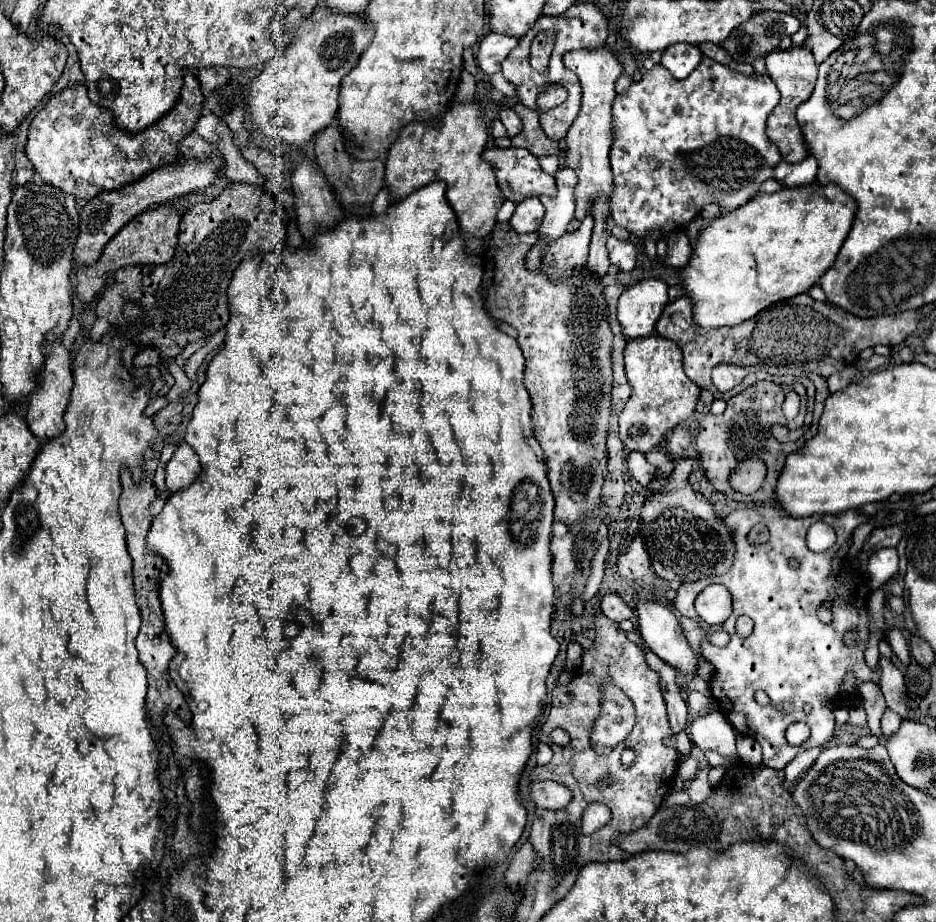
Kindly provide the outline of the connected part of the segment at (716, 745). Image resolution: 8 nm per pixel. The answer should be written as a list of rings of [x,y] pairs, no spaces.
[[[712,711],[702,717],[696,717],[690,723],[690,733],[692,733],[694,745],[700,747],[702,751],[714,749],[728,761],[734,761],[738,757],[736,731],[720,711]]]

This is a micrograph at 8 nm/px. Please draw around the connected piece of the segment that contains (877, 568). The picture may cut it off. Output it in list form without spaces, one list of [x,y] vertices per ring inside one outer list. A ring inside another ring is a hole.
[[[878,549],[868,561],[870,587],[876,589],[878,585],[890,581],[896,571],[898,571],[898,553],[896,553],[896,549]]]

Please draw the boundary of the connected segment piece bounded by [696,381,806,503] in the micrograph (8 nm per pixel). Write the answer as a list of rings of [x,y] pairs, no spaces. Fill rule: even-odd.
[[[758,381],[756,385],[744,389],[742,393],[734,395],[728,401],[728,407],[724,411],[724,415],[704,415],[700,419],[700,431],[698,431],[698,439],[696,439],[696,447],[698,447],[698,457],[702,461],[702,467],[706,471],[706,477],[712,481],[712,485],[732,497],[734,501],[772,501],[774,499],[774,487],[776,487],[776,479],[784,467],[784,459],[788,453],[796,451],[796,443],[778,443],[768,429],[772,425],[786,425],[786,427],[802,427],[804,423],[804,413],[806,413],[806,399],[804,395],[800,395],[800,413],[794,421],[788,421],[782,415],[782,401],[786,397],[786,387],[770,383],[770,381]],[[744,457],[760,457],[762,461],[766,461],[768,465],[768,477],[764,481],[764,485],[758,489],[758,493],[750,495],[750,497],[742,497],[740,493],[732,491],[730,483],[728,483],[728,475],[732,471],[732,467],[736,465],[738,459]]]

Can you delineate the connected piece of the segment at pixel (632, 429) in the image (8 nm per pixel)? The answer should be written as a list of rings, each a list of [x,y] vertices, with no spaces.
[[[658,335],[630,339],[624,349],[624,363],[632,395],[620,413],[620,439],[628,451],[648,453],[658,447],[668,431],[684,423],[694,413],[700,389],[686,377],[682,351],[670,339]]]

